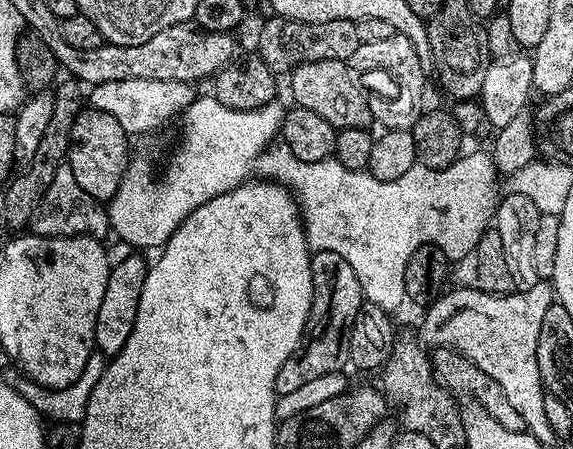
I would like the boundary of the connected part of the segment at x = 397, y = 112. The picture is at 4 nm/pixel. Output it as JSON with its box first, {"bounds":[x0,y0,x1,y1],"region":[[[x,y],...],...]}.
{"bounds":[351,34,426,131],"region":[[[393,34],[383,41],[371,41],[361,43],[359,49],[355,49],[351,60],[351,67],[354,72],[360,71],[386,71],[393,78],[393,83],[397,86],[397,92],[384,99],[381,95],[373,95],[369,101],[369,108],[374,120],[382,128],[390,131],[408,131],[417,124],[417,120],[423,114],[421,98],[425,95],[425,75],[426,68],[421,67],[420,59],[415,48],[407,37]]]}

